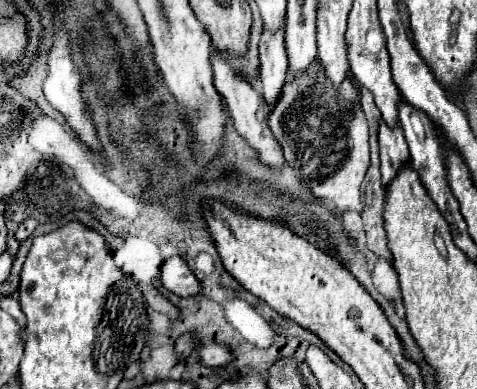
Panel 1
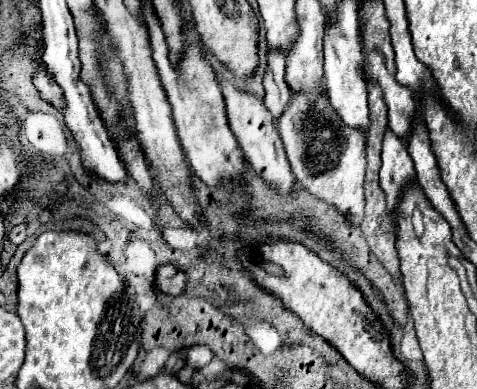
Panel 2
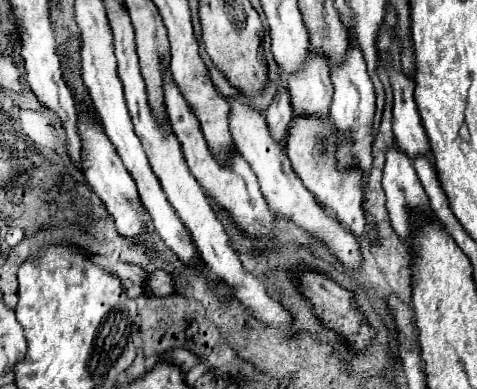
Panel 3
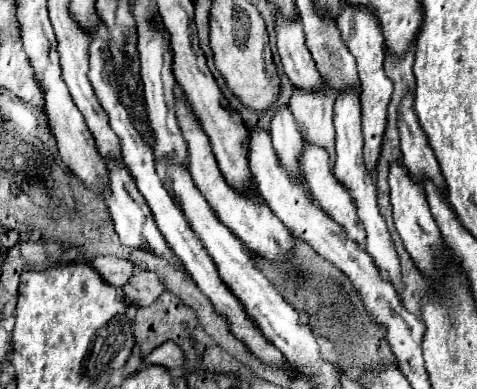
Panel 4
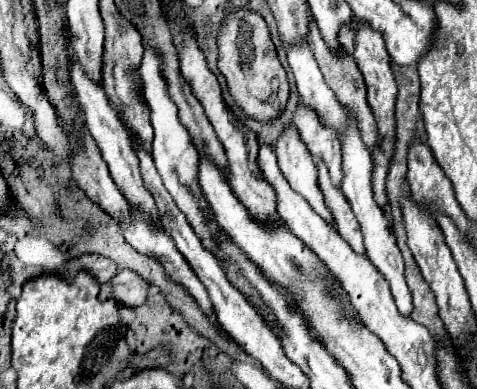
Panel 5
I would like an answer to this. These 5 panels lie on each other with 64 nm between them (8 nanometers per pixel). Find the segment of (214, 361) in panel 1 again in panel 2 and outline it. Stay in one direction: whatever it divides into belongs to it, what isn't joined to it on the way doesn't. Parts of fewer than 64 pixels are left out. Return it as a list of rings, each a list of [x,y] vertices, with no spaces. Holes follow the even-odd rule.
[[[192,346],[186,350],[186,362],[192,368],[202,368],[214,360],[214,352],[208,346]]]

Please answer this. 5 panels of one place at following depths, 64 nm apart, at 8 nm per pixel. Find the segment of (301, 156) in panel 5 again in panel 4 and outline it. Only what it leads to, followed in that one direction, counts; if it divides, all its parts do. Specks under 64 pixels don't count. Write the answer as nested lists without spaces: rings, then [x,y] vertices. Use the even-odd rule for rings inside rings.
[[[288,106],[274,110],[272,122],[270,122],[270,136],[272,136],[274,150],[280,158],[280,162],[284,164],[284,168],[294,178],[302,180],[302,176],[298,172],[298,154],[302,148],[302,136],[298,132],[298,126],[296,126],[294,116],[288,110]]]

